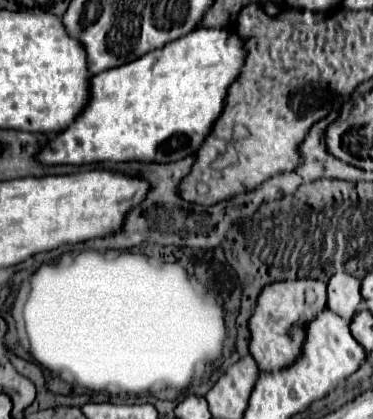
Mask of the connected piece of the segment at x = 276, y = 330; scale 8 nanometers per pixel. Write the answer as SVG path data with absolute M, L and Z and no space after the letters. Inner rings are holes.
M297 279L297 281L283 281L271 283L271 287L263 287L259 299L255 299L255 307L249 319L249 353L255 357L261 371L275 371L289 363L293 363L303 347L305 341L305 325L325 309L327 291L325 283L319 279ZM313 291L315 301L307 303L305 293Z

